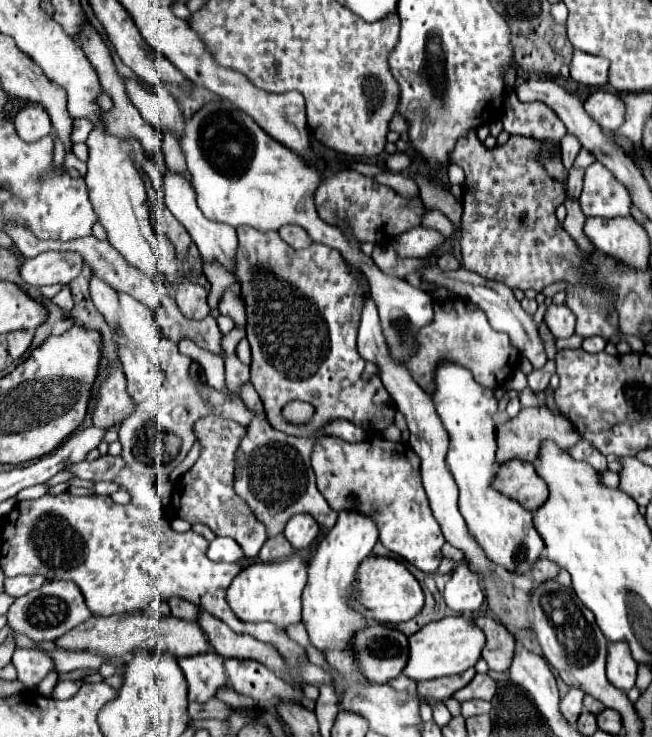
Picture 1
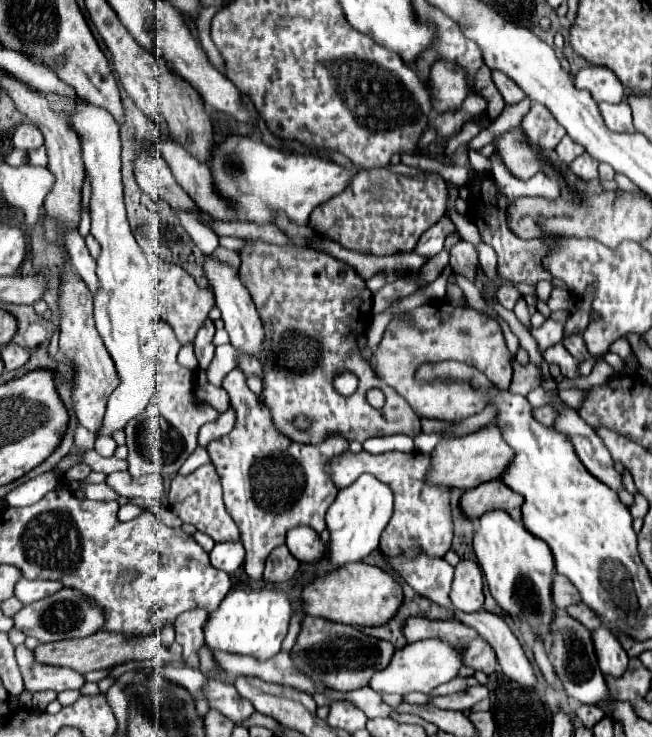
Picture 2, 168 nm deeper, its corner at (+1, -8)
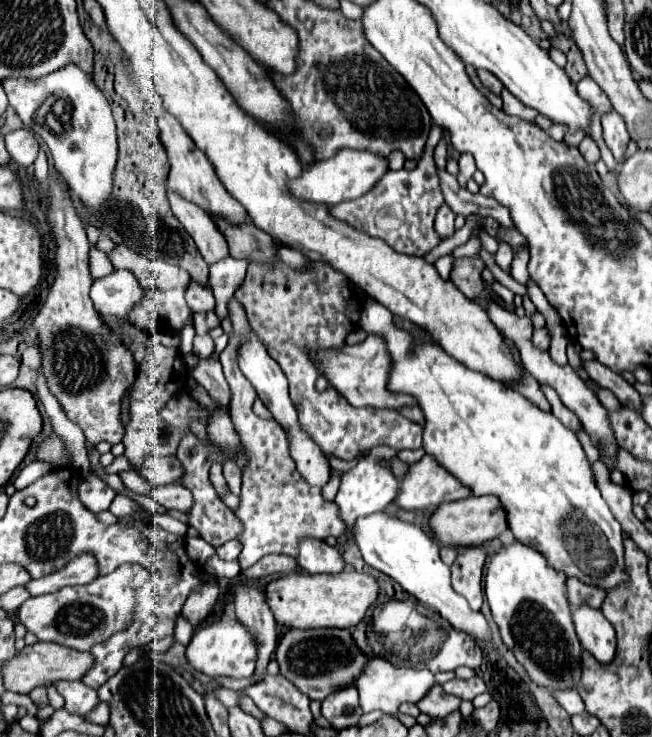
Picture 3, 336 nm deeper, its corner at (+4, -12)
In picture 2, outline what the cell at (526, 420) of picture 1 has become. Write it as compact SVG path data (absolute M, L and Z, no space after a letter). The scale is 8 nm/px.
M490 424L478 432L462 436L462 438L440 440L430 456L434 460L434 480L438 480L438 484L468 490L468 488L476 488L482 482L500 478L506 472L506 468L510 466L510 462L514 460L514 450L502 438L500 428Z

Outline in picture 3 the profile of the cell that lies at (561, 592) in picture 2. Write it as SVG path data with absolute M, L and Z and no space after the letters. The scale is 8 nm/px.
M575 578L567 580L567 598L569 598L569 604L573 608L577 608L581 604L591 604L593 608L601 608L605 596L607 596L607 592L603 592L603 588L583 584Z

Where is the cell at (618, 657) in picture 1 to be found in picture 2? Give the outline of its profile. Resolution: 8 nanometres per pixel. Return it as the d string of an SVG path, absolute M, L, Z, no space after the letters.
M594 630L594 646L598 648L598 664L604 676L622 676L628 668L628 654L610 632Z

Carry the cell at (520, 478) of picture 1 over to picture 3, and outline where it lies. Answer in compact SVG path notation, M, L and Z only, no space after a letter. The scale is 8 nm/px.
M469 496L459 502L441 504L429 518L429 530L431 530L431 536L443 544L475 546L501 536L501 532L507 530L507 518L499 500L495 500L493 496L479 496L479 498Z

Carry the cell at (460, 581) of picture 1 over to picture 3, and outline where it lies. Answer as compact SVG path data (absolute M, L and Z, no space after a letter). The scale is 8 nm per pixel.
M465 548L459 550L455 564L451 566L453 572L453 590L461 594L471 610L481 610L483 604L483 588L481 588L481 578L483 578L483 566L487 558L487 548Z

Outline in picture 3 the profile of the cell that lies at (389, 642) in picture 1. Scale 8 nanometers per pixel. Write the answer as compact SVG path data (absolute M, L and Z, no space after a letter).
M293 628L281 638L275 658L279 662L281 676L293 682L311 700L323 700L329 696L329 692L353 684L363 666L367 664L367 658L355 646L349 630L339 628L317 628L317 630Z

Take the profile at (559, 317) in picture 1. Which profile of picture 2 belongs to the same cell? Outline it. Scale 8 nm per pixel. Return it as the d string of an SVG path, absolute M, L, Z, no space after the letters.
M566 334L564 338L562 338L562 344L564 344L564 348L576 358L576 360L588 360L590 358L590 354L588 354L588 350L586 350L586 346L584 346L584 340L582 340L582 336L580 334Z

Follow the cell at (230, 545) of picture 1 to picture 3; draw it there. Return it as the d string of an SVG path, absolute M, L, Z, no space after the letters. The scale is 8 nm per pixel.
M229 540L227 544L223 544L223 546L219 546L217 548L217 554L219 554L219 558L223 558L223 560L237 560L239 558L239 554L241 554L241 542L239 540Z

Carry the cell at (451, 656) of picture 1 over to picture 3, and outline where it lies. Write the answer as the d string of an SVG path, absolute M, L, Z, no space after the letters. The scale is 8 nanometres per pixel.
M371 658L361 676L355 680L355 686L359 690L359 706L363 712L371 710L381 710L385 714L395 714L397 708L403 702L417 702L421 700L427 690L435 684L435 678L427 670L413 670L413 668L393 668L387 660L383 658Z

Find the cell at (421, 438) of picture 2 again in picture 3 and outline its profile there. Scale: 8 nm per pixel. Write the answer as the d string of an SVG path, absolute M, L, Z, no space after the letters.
M367 296L363 302L359 328L367 334L381 336L387 346L391 356L387 390L413 396L423 410L423 450L459 482L469 486L471 494L497 496L507 514L507 526L521 544L541 552L551 568L561 570L567 576L575 576L585 584L611 590L627 580L623 570L623 530L597 488L593 468L575 432L565 428L551 412L539 410L511 386L491 380L481 372L469 370L443 352L439 344L415 342L411 332L399 328L395 324L395 316L371 296Z

